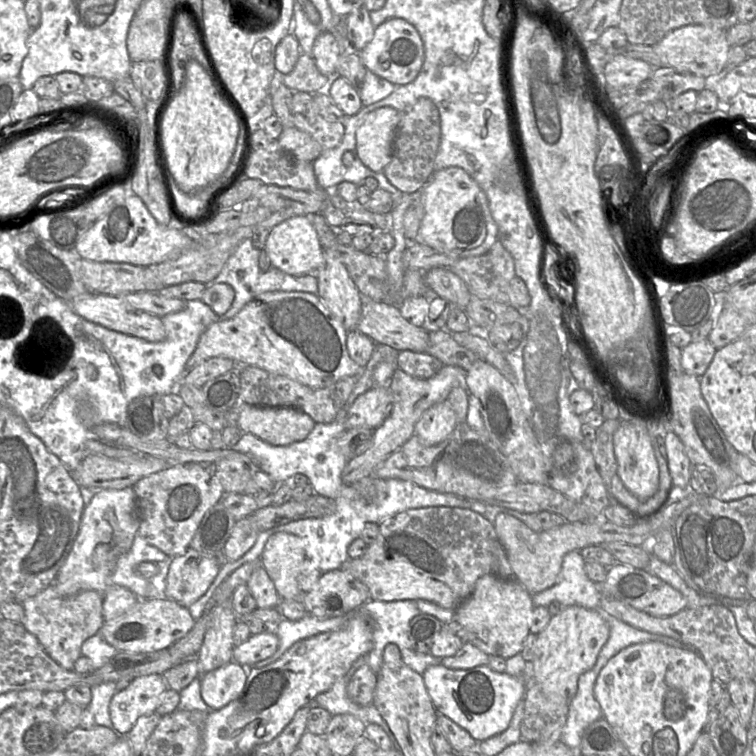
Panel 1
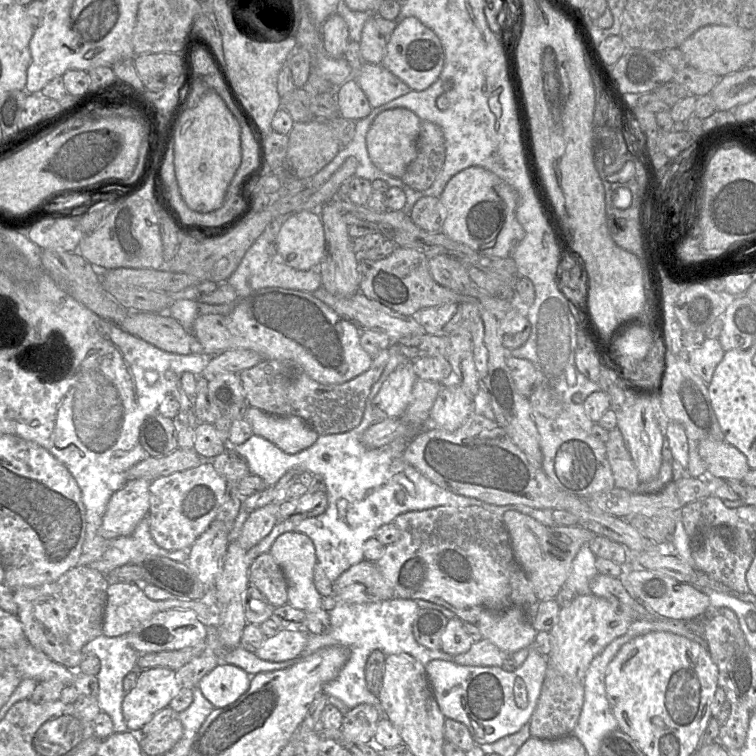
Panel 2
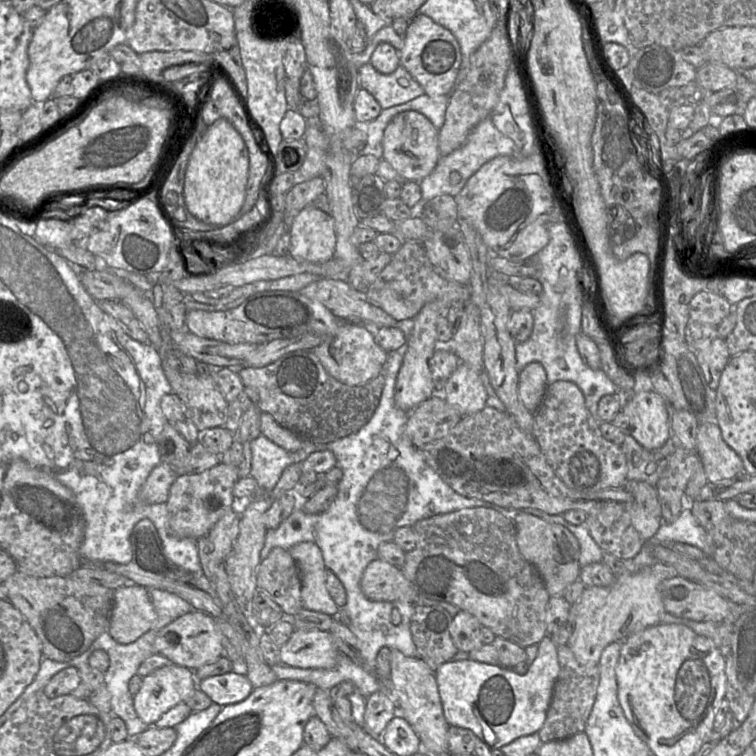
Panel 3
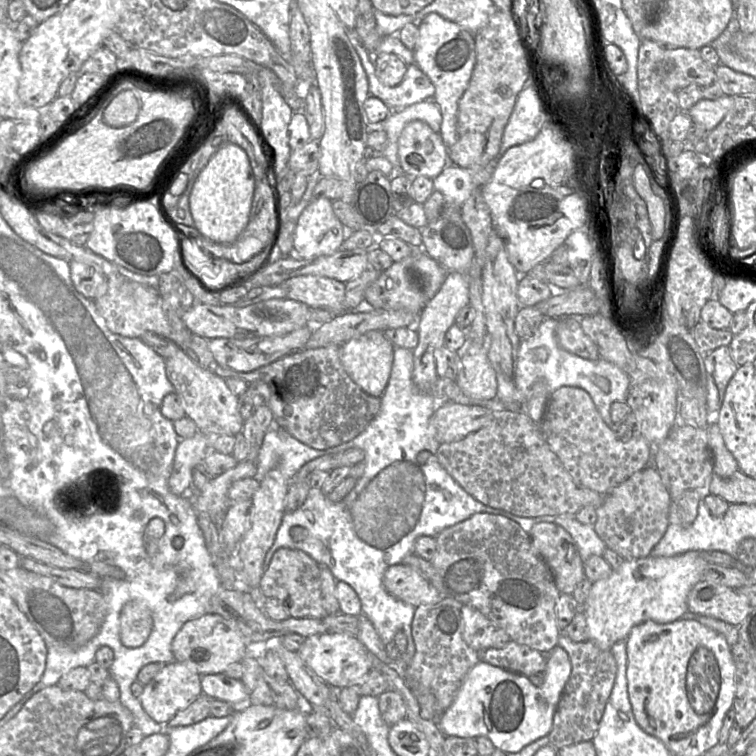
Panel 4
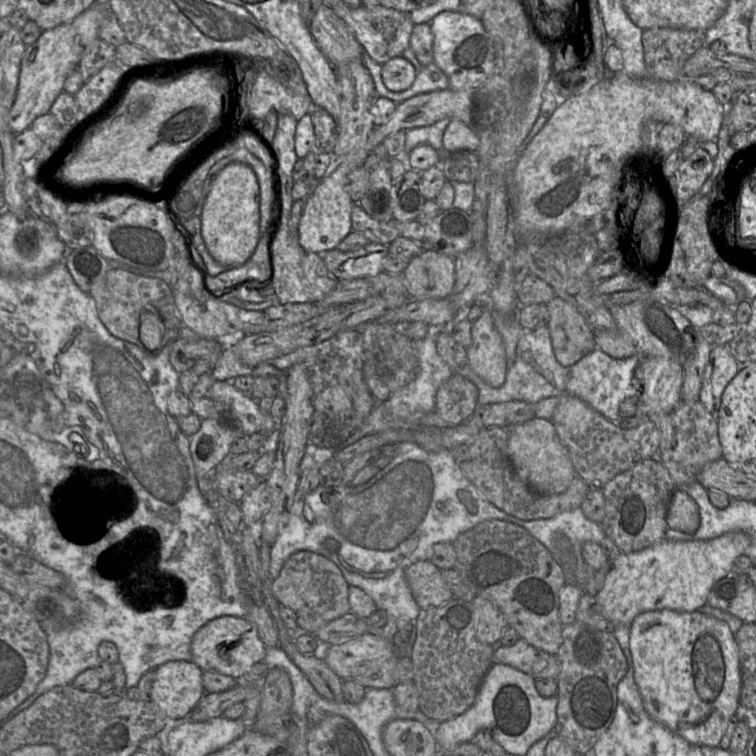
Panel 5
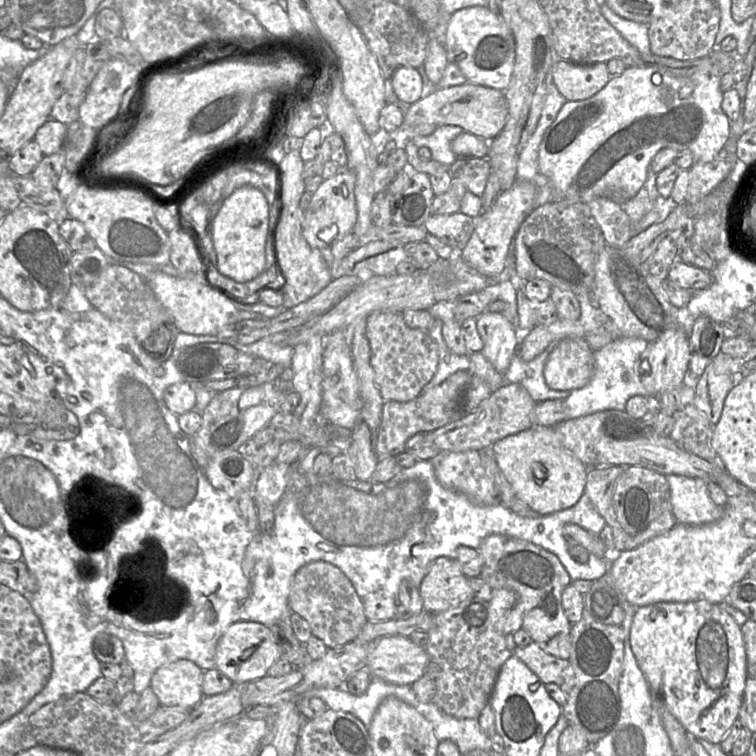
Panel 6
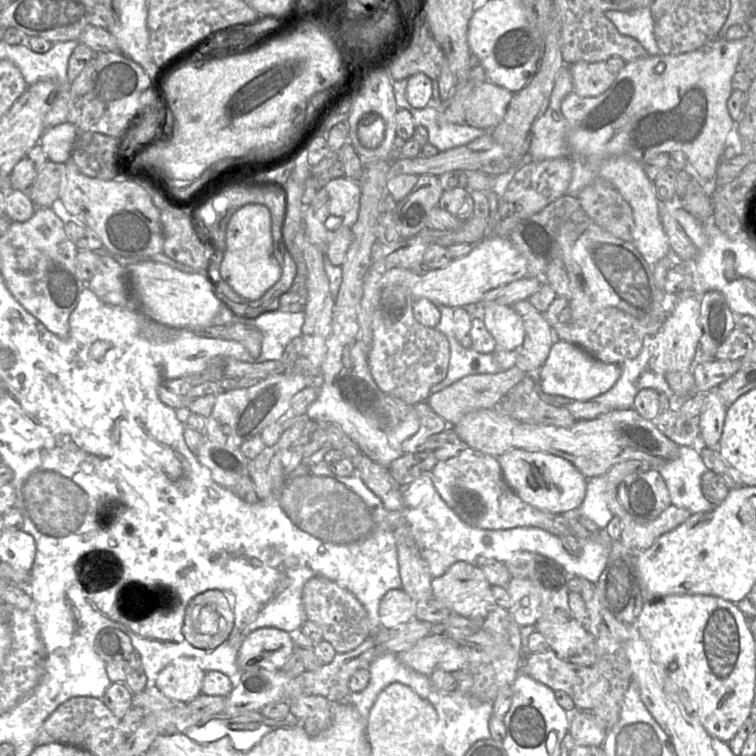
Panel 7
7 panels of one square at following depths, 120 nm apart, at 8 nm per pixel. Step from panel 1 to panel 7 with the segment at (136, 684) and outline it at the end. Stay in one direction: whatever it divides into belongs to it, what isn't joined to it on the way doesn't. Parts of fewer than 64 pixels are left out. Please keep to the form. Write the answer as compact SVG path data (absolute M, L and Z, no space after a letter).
M179 657L159 672L155 689L174 702L188 702L201 694L204 676L193 658Z

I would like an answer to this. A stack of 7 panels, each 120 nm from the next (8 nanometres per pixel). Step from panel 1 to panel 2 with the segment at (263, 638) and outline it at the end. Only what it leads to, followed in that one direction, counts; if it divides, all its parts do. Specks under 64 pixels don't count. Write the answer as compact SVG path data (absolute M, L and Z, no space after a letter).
M281 630L272 637L266 637L254 654L265 661L282 662L300 656L309 637L307 632Z

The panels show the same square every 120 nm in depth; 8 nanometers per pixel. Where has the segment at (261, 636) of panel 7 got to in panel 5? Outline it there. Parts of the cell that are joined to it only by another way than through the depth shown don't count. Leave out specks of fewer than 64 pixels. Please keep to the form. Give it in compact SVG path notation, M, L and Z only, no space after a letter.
M222 615L204 623L191 639L192 661L203 671L216 671L234 679L240 678L252 666L262 662L266 646L257 629L245 617Z

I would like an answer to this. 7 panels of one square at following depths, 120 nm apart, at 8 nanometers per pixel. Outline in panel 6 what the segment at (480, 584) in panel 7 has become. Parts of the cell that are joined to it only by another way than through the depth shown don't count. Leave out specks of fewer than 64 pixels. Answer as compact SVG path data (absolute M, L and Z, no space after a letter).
M439 557L430 564L428 573L423 578L419 591L423 599L424 611L432 613L447 611L474 598L474 592L468 578L462 572L460 564L456 559L446 557Z

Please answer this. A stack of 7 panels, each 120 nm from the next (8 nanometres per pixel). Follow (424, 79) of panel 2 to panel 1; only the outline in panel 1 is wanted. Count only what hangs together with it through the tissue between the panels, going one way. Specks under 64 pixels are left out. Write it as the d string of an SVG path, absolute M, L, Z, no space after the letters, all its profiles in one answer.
M391 18L376 26L372 39L357 52L366 69L395 85L412 82L419 74L425 58L424 43L418 30L403 18Z

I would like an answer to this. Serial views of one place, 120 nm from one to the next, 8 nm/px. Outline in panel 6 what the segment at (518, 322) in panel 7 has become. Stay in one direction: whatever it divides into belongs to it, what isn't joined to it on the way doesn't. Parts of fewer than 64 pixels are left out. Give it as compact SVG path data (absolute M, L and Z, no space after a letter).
M487 309L477 317L477 330L484 343L481 354L504 374L521 344L521 331L501 313Z

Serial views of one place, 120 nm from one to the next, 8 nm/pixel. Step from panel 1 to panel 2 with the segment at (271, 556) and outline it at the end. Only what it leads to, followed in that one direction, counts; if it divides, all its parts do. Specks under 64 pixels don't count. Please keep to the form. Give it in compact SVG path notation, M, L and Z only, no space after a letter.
M286 532L276 538L268 553L272 555L285 575L288 594L287 604L305 613L323 609L323 597L316 590L313 581L317 557L312 540L302 533Z

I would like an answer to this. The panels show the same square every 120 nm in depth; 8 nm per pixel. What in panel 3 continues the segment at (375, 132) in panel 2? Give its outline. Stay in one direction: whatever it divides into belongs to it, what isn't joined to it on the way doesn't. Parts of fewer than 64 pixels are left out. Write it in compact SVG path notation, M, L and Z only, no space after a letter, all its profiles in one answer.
M407 110L395 115L384 130L383 159L406 180L420 181L435 168L440 151L438 147L438 129L427 117L415 110Z

